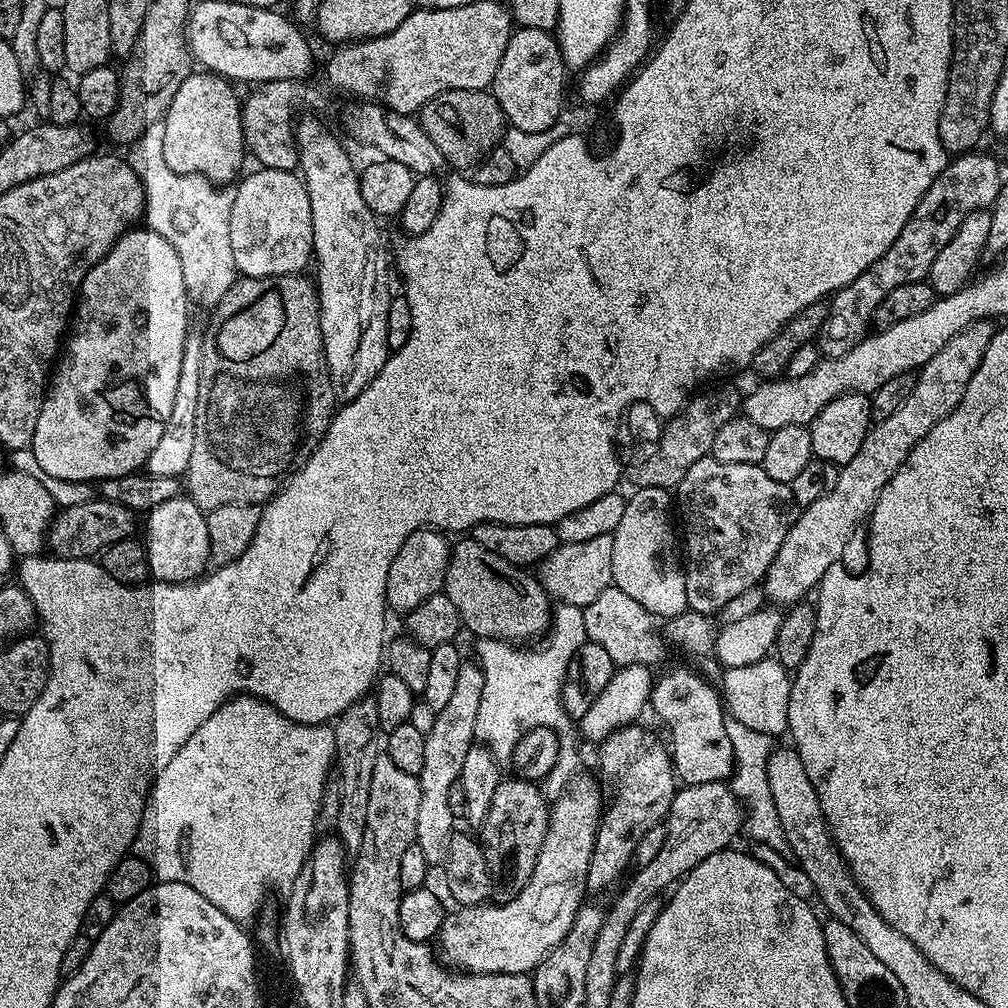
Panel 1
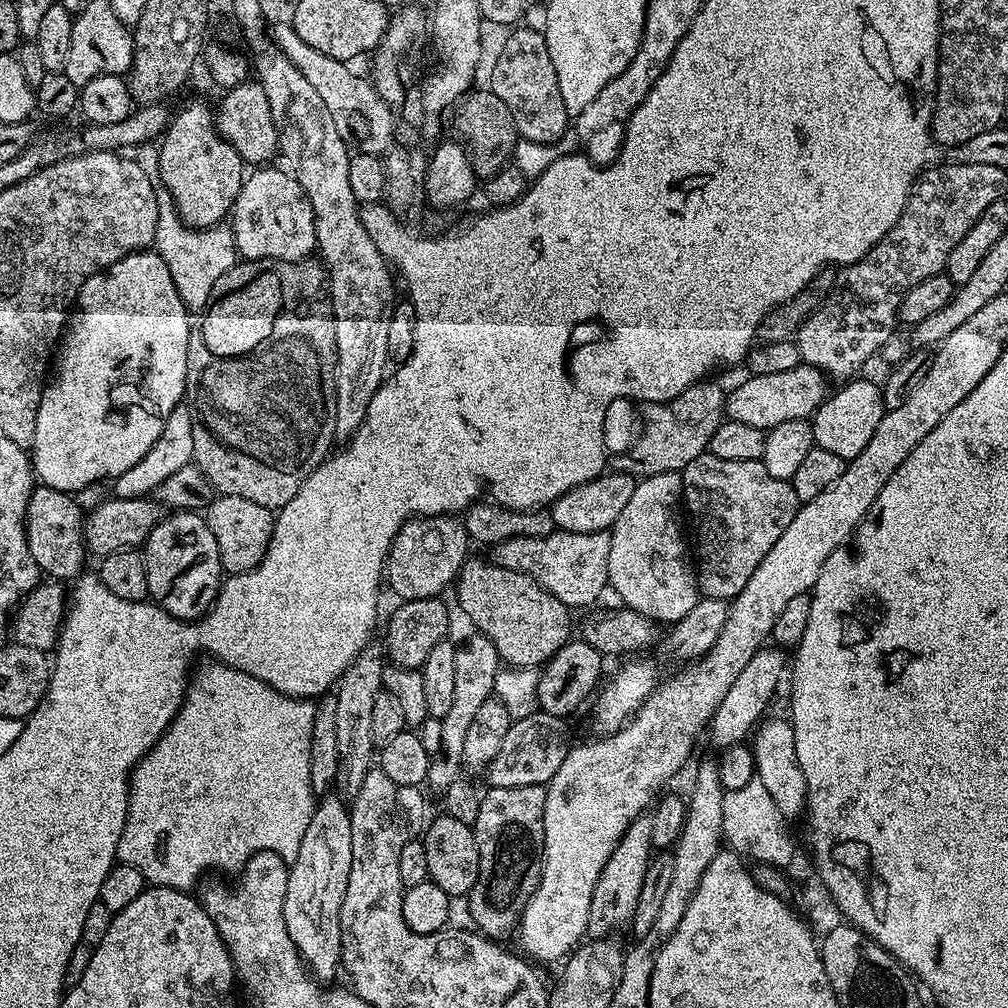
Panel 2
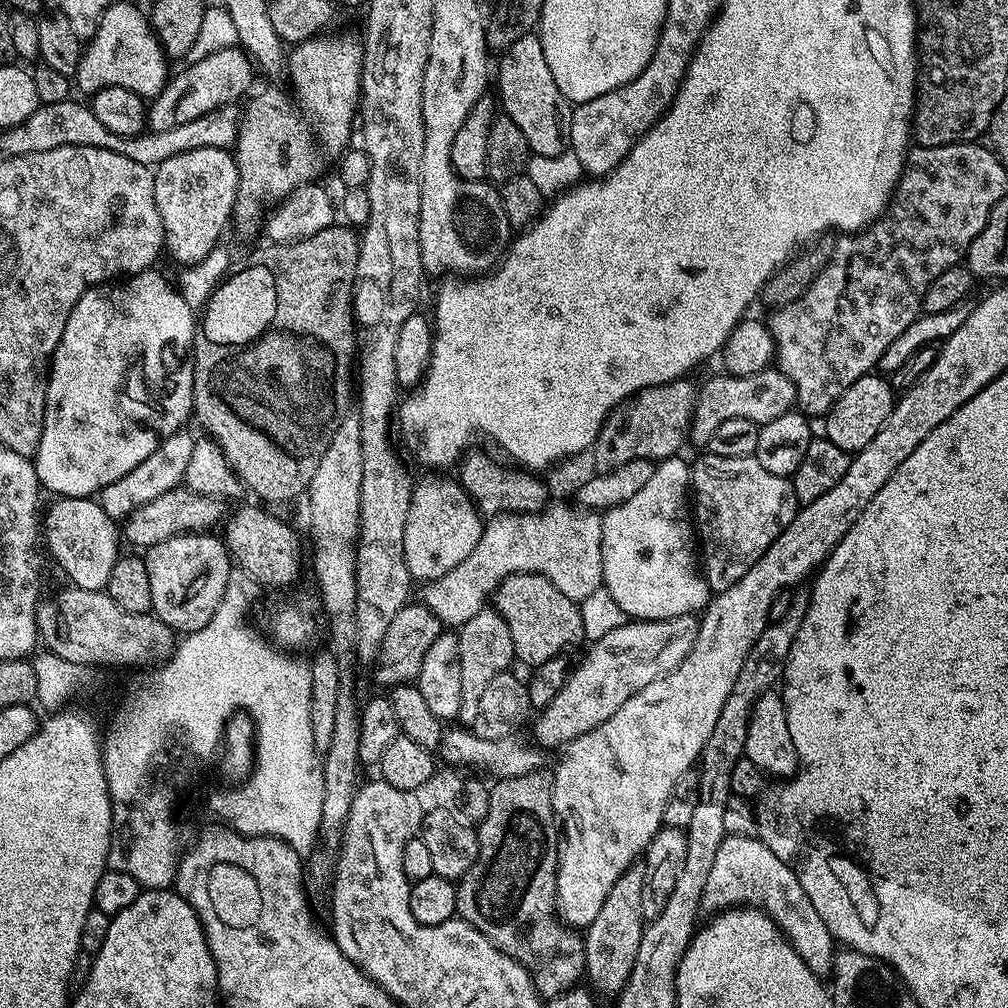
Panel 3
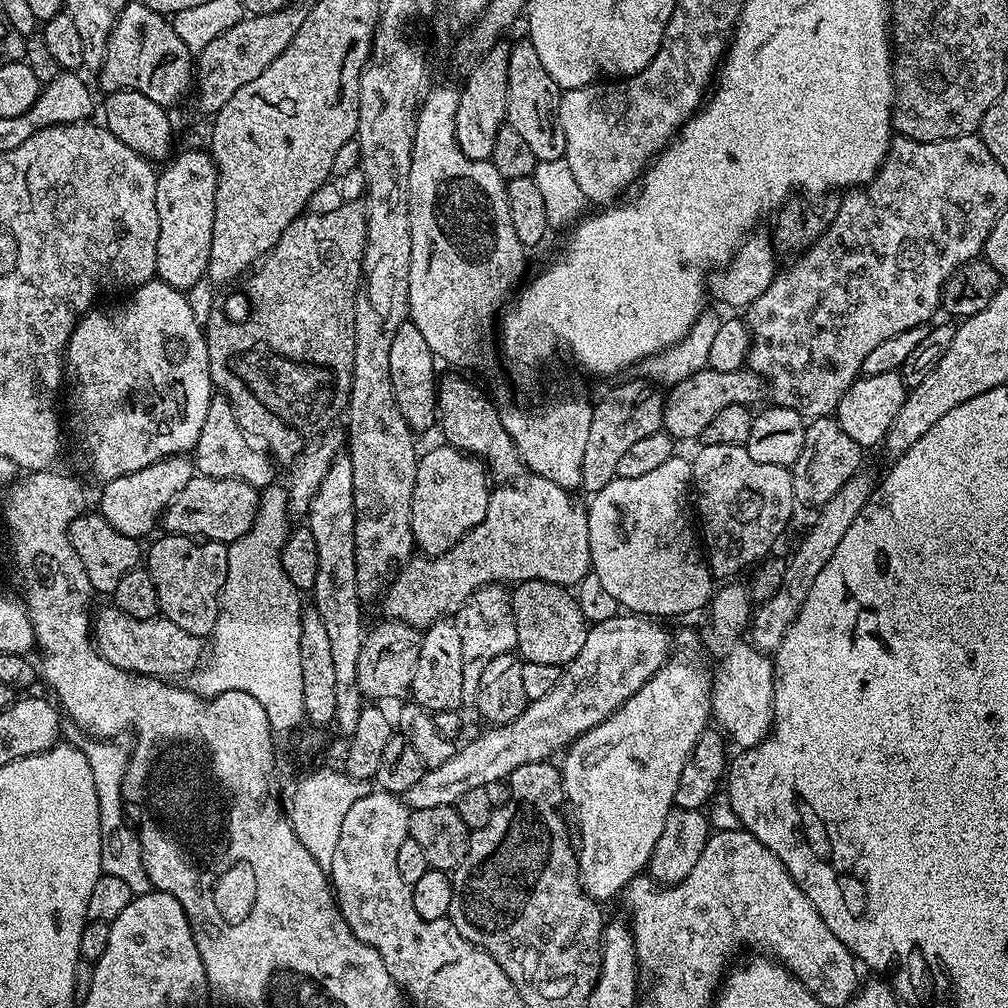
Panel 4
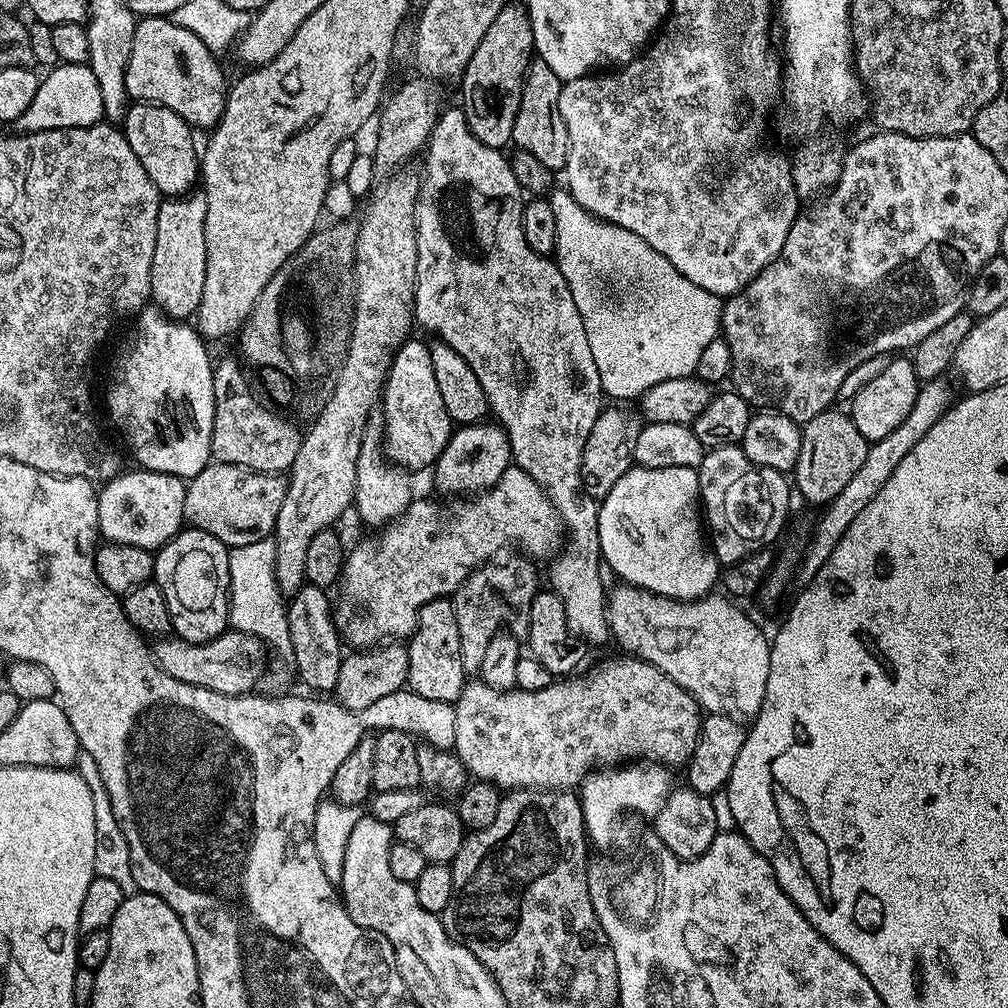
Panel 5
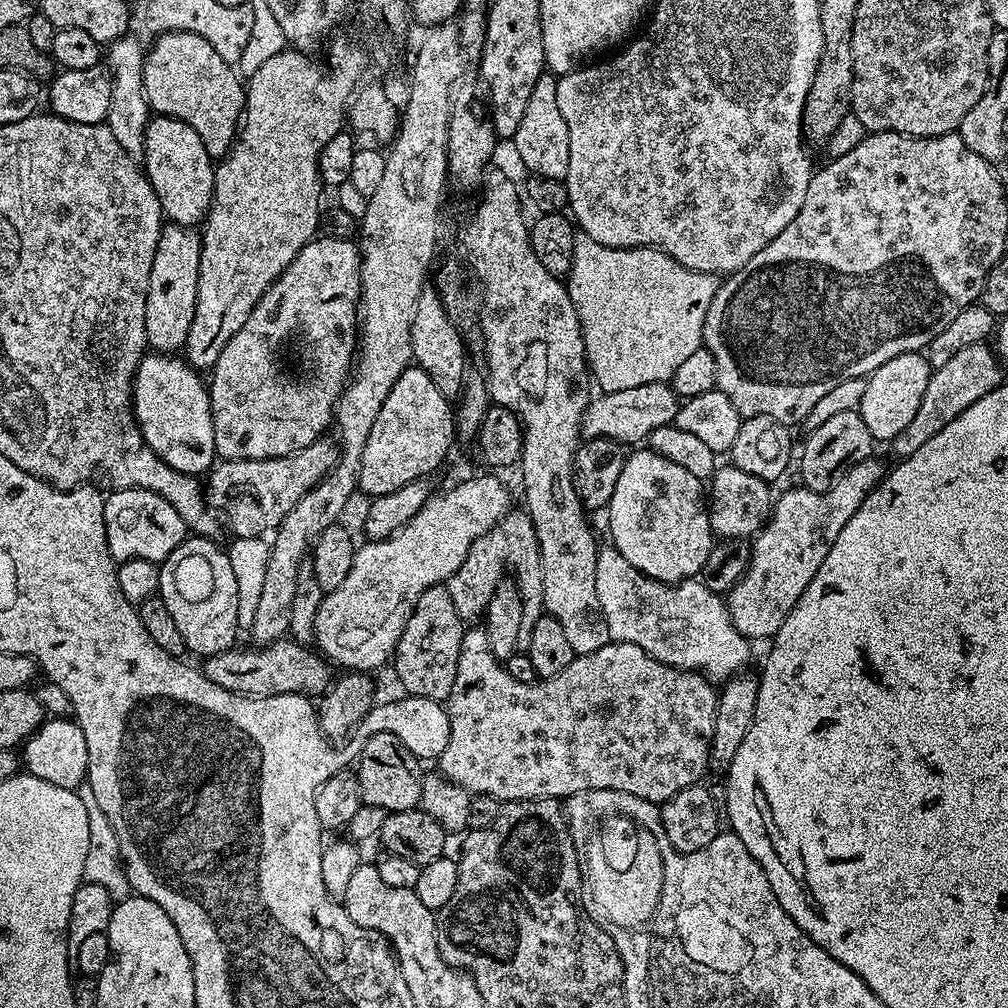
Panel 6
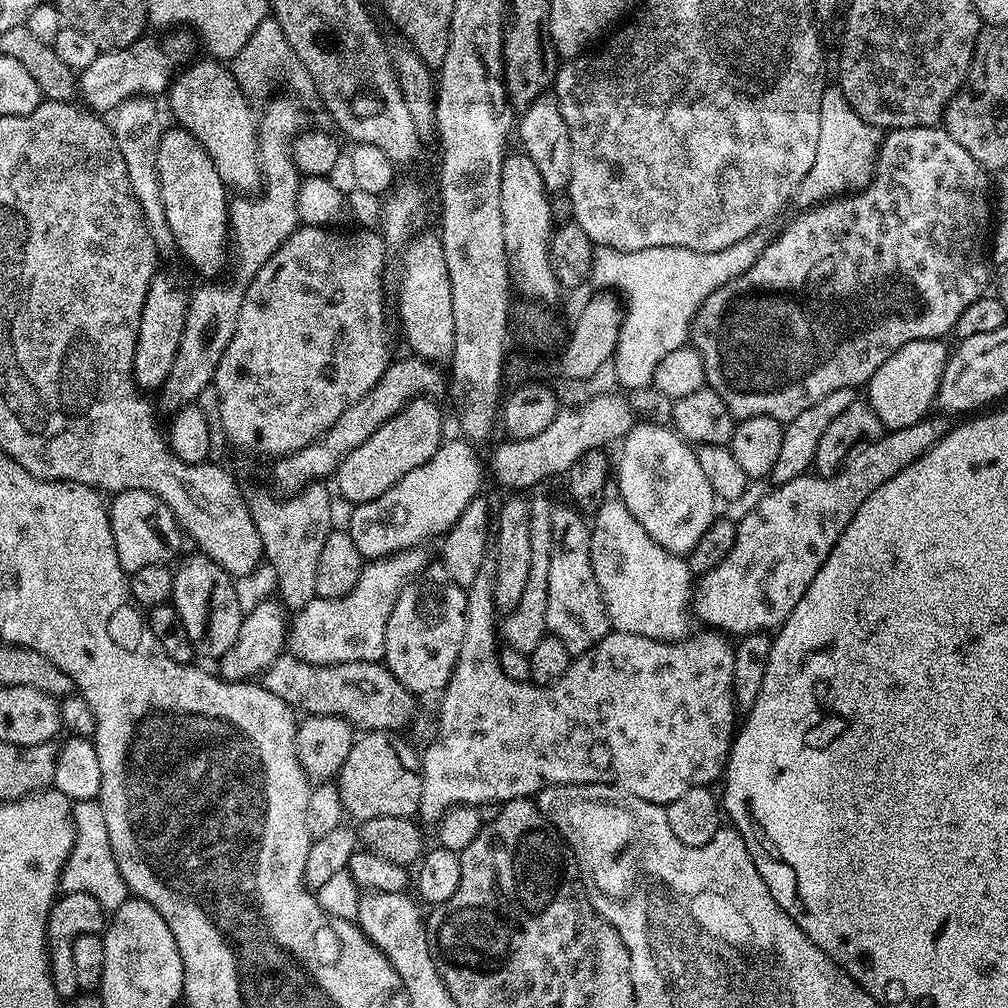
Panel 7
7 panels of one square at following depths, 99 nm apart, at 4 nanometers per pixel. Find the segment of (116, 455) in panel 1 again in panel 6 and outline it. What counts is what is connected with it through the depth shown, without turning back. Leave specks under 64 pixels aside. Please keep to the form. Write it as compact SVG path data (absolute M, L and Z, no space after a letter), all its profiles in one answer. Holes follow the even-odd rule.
M148 354L140 361L136 381L132 384L132 410L136 413L136 422L150 450L154 450L154 454L158 454L166 466L195 477L207 473L217 459L212 399L208 397L205 381L200 381L200 376L201 373L179 355Z

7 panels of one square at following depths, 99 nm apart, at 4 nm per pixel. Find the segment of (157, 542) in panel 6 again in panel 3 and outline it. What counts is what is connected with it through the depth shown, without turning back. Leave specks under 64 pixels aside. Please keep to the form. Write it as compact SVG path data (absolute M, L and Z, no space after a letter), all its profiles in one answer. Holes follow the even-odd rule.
M181 430L167 436L156 447L154 454L150 454L150 458L138 462L138 466L134 466L130 474L122 474L118 482L110 482L110 486L106 486L98 493L102 510L106 510L111 520L120 522L131 512L138 510L138 506L146 506L146 502L154 502L154 498L160 497L161 494L181 487L186 474L186 465L190 462L190 454L194 451L196 442L197 437L191 436L188 430Z

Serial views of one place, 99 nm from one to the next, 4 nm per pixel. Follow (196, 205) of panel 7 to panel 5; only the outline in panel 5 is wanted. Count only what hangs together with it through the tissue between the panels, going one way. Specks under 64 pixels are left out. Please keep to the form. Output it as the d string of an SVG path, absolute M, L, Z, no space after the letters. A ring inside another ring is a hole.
M132 102L128 105L128 111L124 113L122 131L130 150L134 150L134 158L142 162L142 170L150 174L150 182L160 191L161 197L171 198L185 195L197 187L200 179L200 156L198 155L198 144L193 129L181 116L174 114L174 110L163 108L161 104L150 104L147 102Z

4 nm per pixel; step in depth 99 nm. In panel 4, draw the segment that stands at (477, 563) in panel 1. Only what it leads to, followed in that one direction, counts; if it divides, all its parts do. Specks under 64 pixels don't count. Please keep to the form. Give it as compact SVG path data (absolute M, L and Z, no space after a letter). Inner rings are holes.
M521 580L511 589L514 622L518 630L516 643L519 655L527 662L546 662L566 666L574 658L578 658L578 650L582 650L582 642L586 642L590 623L584 616L577 597L567 587L541 580Z

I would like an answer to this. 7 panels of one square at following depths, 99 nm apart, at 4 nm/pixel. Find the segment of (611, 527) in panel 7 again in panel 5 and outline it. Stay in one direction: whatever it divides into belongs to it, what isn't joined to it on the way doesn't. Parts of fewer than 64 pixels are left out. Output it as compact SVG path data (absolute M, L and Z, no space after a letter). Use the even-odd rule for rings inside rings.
M623 582L617 583L612 589L606 596L608 631L624 647L621 649L635 654L647 664L653 664L662 670L662 674L678 682L678 686L686 689L705 713L726 714L741 722L756 719L766 694L772 646L769 637L764 637L763 630L736 605L739 603L735 599L724 594L709 594L699 600L675 600Z

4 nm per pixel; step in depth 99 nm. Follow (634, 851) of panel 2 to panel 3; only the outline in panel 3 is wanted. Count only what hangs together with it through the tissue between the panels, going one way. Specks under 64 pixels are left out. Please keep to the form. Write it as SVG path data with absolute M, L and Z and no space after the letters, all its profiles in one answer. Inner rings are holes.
M643 863L631 864L618 878L618 882L610 886L610 894L606 894L602 910L598 910L594 922L588 924L582 936L587 979L595 980L598 987L612 992L611 994L618 994L624 989L630 978L630 970L634 970L634 958L638 958L638 946L642 942L642 934L646 927L642 914L642 890L645 882Z

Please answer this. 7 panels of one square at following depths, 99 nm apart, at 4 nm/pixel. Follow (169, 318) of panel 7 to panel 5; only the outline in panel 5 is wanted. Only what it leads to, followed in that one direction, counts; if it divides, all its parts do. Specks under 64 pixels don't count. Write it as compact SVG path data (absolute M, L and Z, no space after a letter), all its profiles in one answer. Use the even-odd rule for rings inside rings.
M193 190L182 196L161 199L160 209L158 210L158 238L154 238L154 262L150 266L150 290L152 291L150 300L171 320L184 322L195 317L198 306L202 302L202 286L206 286L206 198L203 191Z

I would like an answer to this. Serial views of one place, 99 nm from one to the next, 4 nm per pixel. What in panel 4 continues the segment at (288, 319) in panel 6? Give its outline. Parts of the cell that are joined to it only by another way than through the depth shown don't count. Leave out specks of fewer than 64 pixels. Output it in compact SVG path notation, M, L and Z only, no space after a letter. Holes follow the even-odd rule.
M222 394L213 395L206 410L206 422L202 422L202 434L198 434L198 442L194 449L195 471L210 478L244 480L247 484L253 484L257 490L264 490L264 487L275 478L277 465L267 451L259 452L258 449L251 448L247 439L249 440L249 437L238 422L226 397Z

